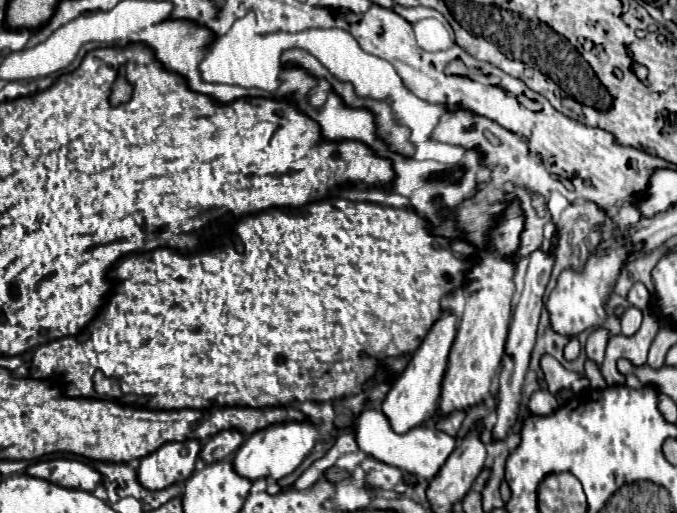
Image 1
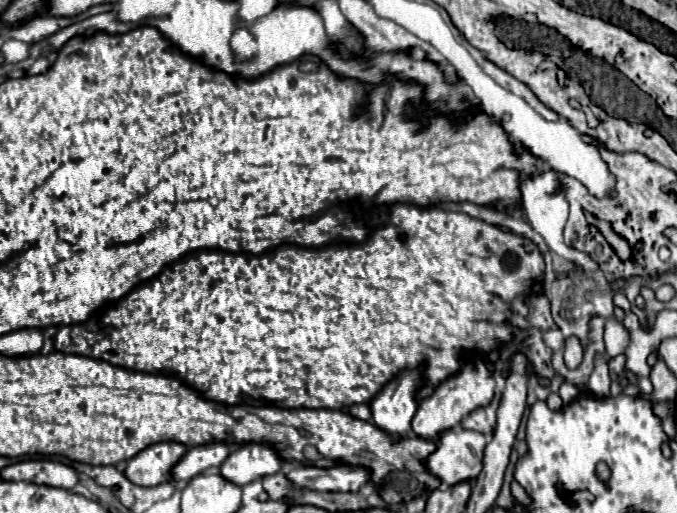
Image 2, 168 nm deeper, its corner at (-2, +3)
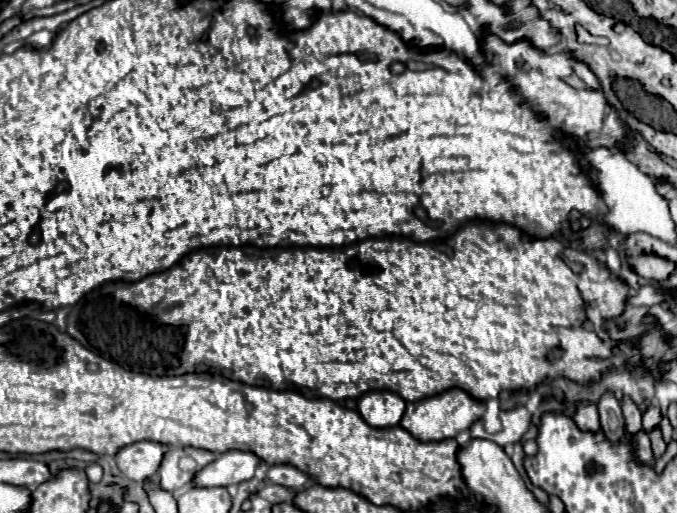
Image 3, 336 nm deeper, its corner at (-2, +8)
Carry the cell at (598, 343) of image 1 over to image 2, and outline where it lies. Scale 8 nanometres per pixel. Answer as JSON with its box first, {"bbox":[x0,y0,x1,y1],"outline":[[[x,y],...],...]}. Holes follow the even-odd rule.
{"bbox":[588,353,610,397],"outline":[[[596,353],[594,357],[594,371],[590,375],[588,381],[588,389],[596,395],[596,397],[608,397],[608,389],[610,389],[610,371],[608,371],[608,361],[602,353]]]}

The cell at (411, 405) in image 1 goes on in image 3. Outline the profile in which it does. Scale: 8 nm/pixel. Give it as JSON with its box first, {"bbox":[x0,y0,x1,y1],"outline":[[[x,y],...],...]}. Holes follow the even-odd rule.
{"bbox":[358,392,406,428],"outline":[[[366,392],[358,398],[360,416],[374,428],[396,426],[404,414],[406,402],[396,392],[382,392],[382,398],[376,398],[376,392]]]}

